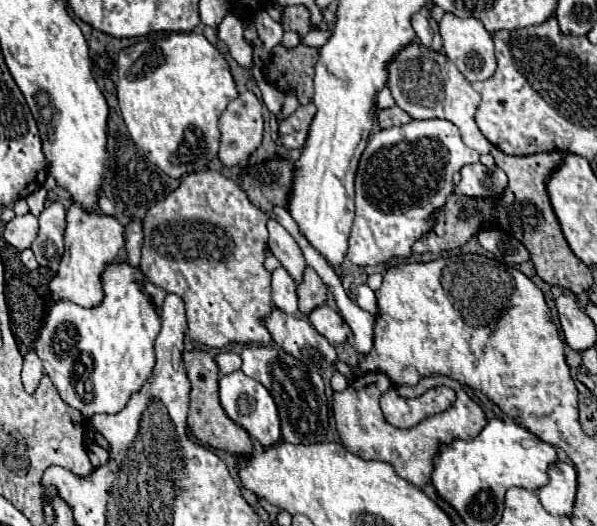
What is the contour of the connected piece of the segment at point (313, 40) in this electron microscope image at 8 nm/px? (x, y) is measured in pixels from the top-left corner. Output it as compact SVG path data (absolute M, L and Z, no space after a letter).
M332 26L326 28L326 30L310 30L304 38L304 44L308 46L316 46L316 48L322 48L322 44L326 44L326 40L330 40L330 32L332 32Z

